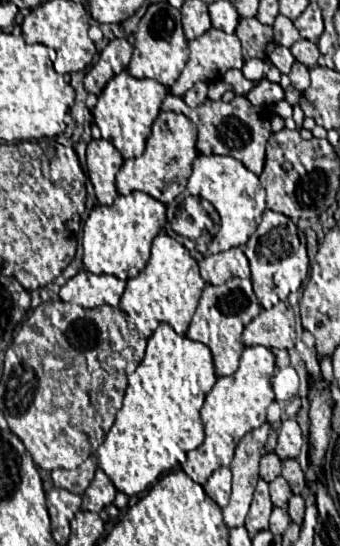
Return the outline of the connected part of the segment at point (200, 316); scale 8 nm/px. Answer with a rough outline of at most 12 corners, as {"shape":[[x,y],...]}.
{"shape":[[251,280],[205,286],[187,336],[217,376],[239,368],[243,328],[261,304]]}

